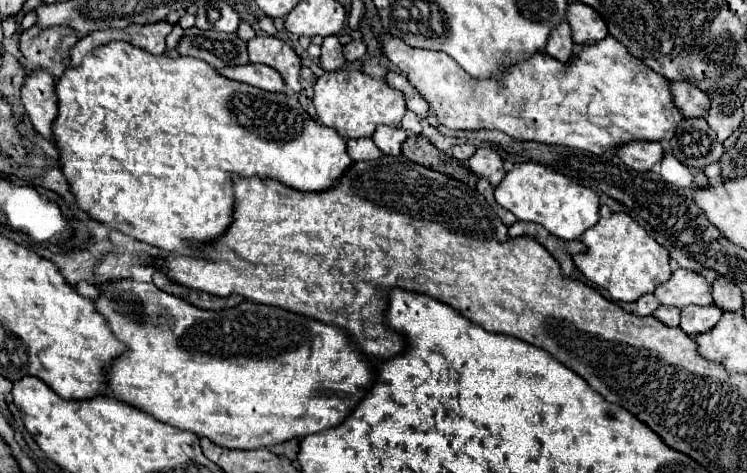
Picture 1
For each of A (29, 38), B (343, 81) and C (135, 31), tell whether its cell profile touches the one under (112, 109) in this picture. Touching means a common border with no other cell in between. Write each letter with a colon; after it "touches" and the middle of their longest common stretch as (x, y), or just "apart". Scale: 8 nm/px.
A: touches (63, 73)
B: touches (328, 127)
C: touches (143, 48)

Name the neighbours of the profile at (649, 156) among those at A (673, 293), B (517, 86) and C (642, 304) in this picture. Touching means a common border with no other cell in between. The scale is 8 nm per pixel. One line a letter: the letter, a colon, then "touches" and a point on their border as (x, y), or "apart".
A: apart
B: touches (640, 141)
C: apart

